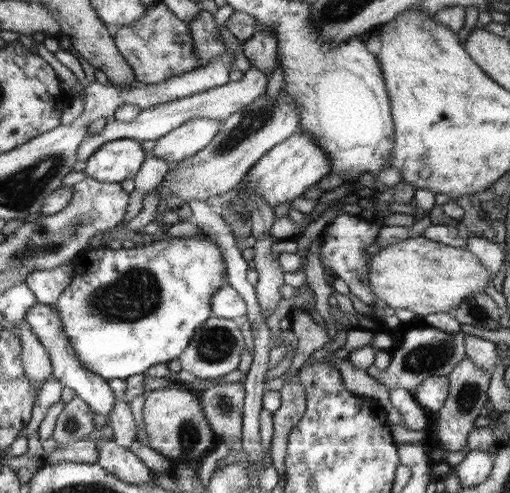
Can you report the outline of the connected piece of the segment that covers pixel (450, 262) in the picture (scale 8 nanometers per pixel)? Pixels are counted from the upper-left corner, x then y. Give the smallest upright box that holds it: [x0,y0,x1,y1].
[369,235,493,317]

